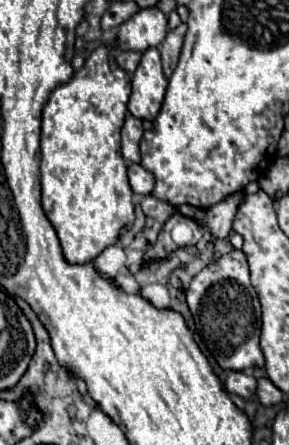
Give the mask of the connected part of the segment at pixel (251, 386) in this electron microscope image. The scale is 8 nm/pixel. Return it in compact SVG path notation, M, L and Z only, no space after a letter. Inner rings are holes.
M229 372L227 380L225 380L225 388L227 388L227 392L239 394L241 398L251 398L255 394L257 380L253 376L247 376L245 372Z

